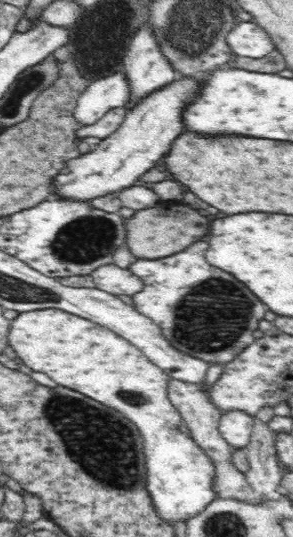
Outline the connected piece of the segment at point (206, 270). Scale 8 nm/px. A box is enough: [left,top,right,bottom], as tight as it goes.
[128,241,267,365]

